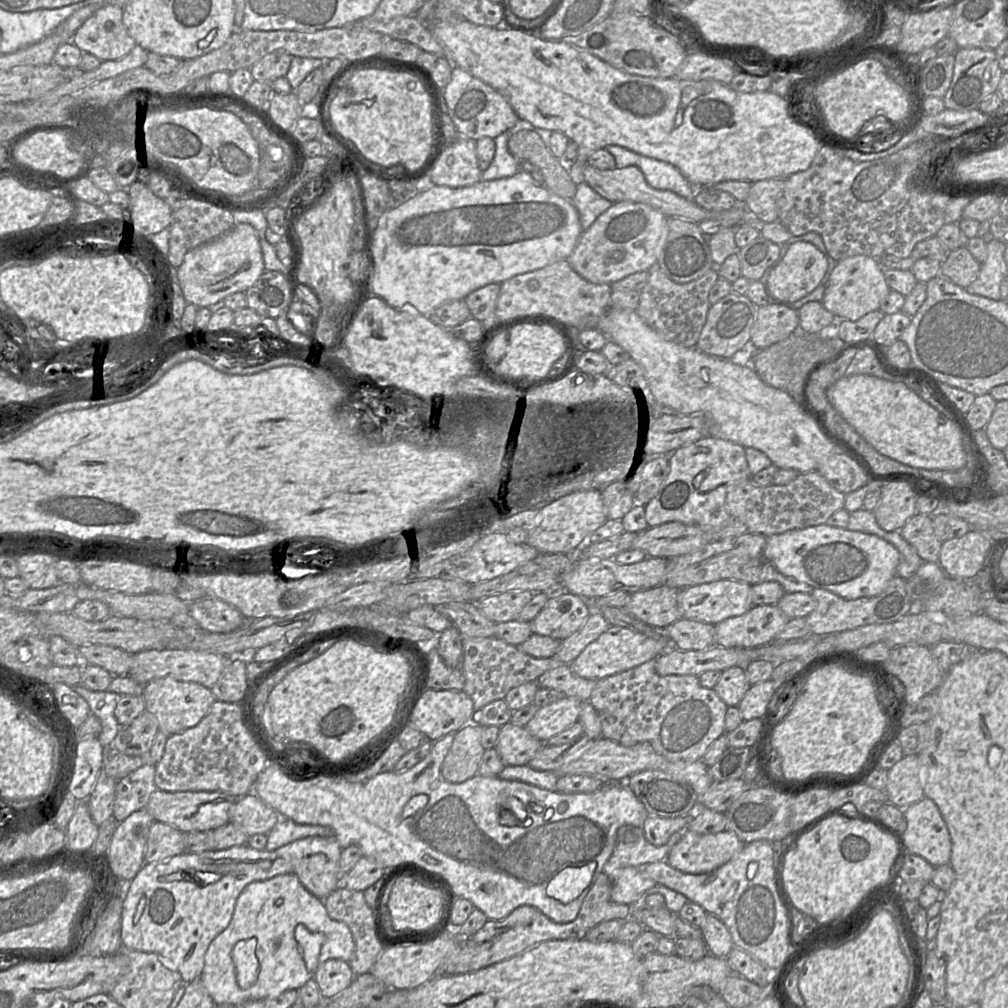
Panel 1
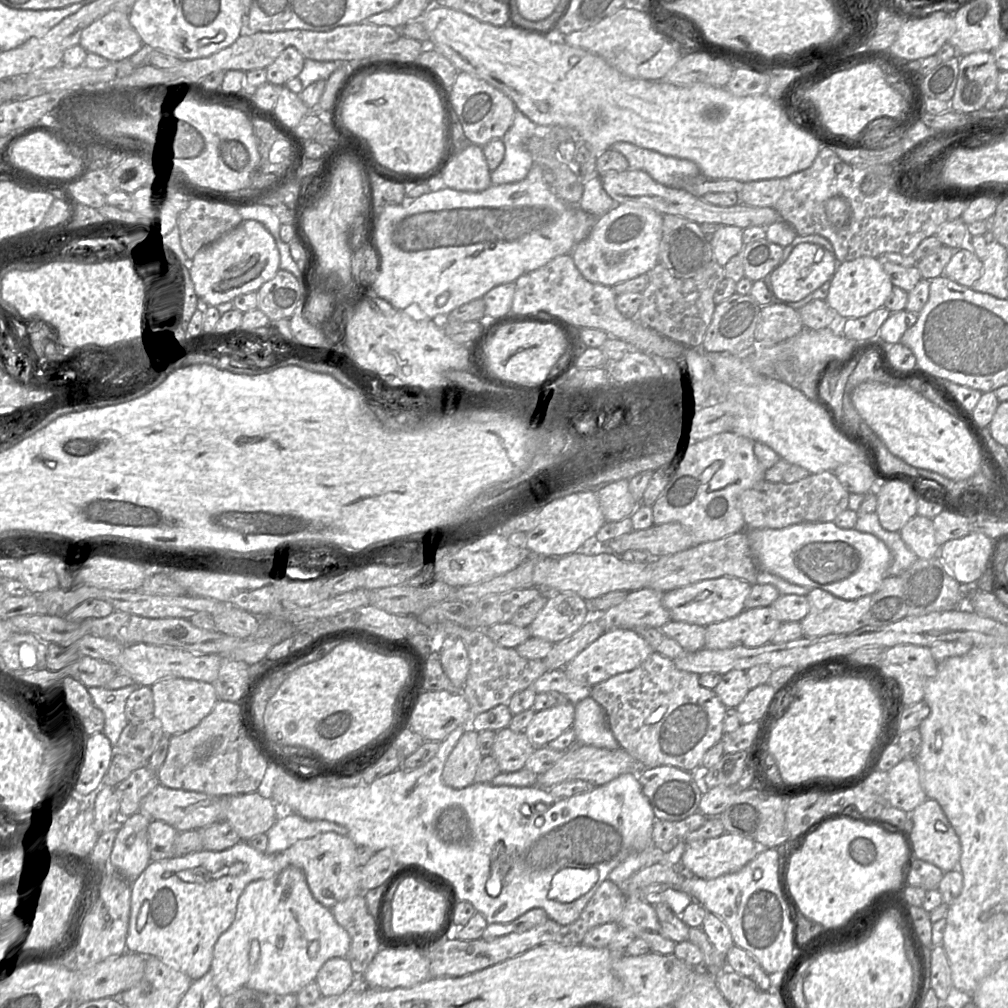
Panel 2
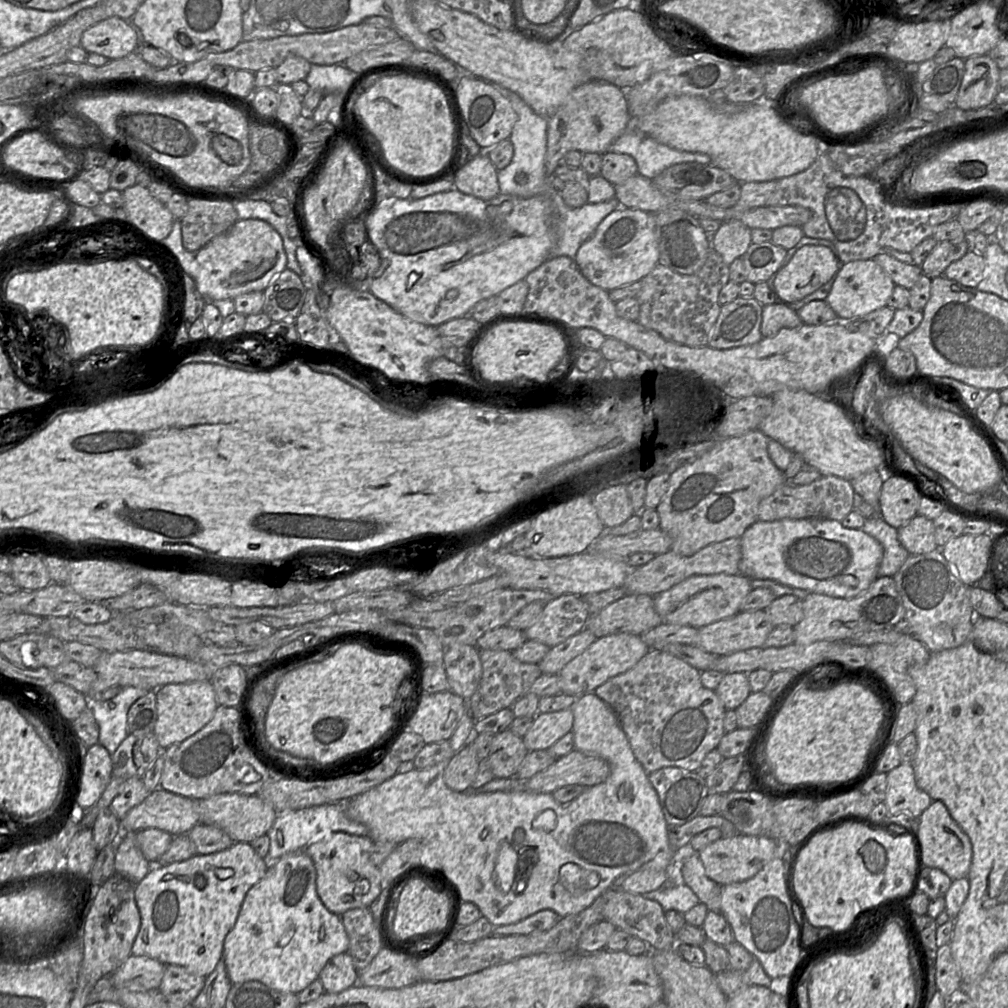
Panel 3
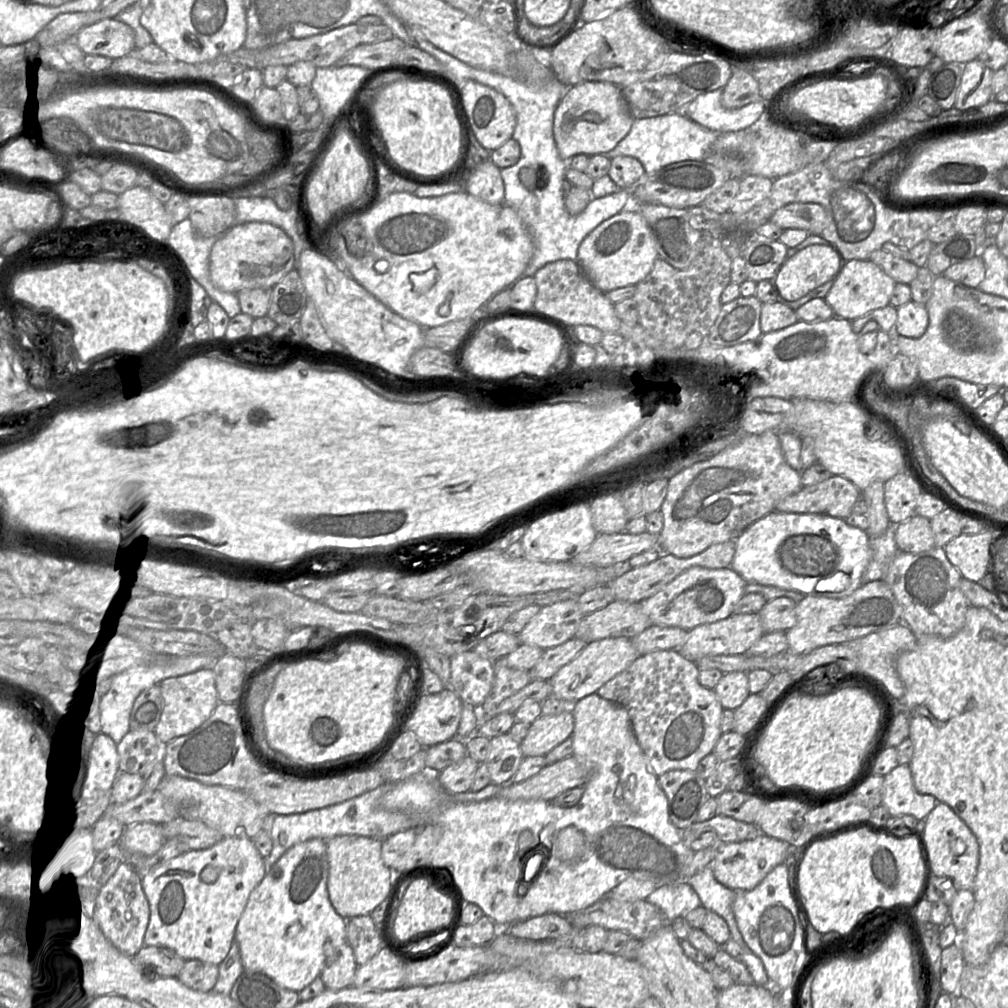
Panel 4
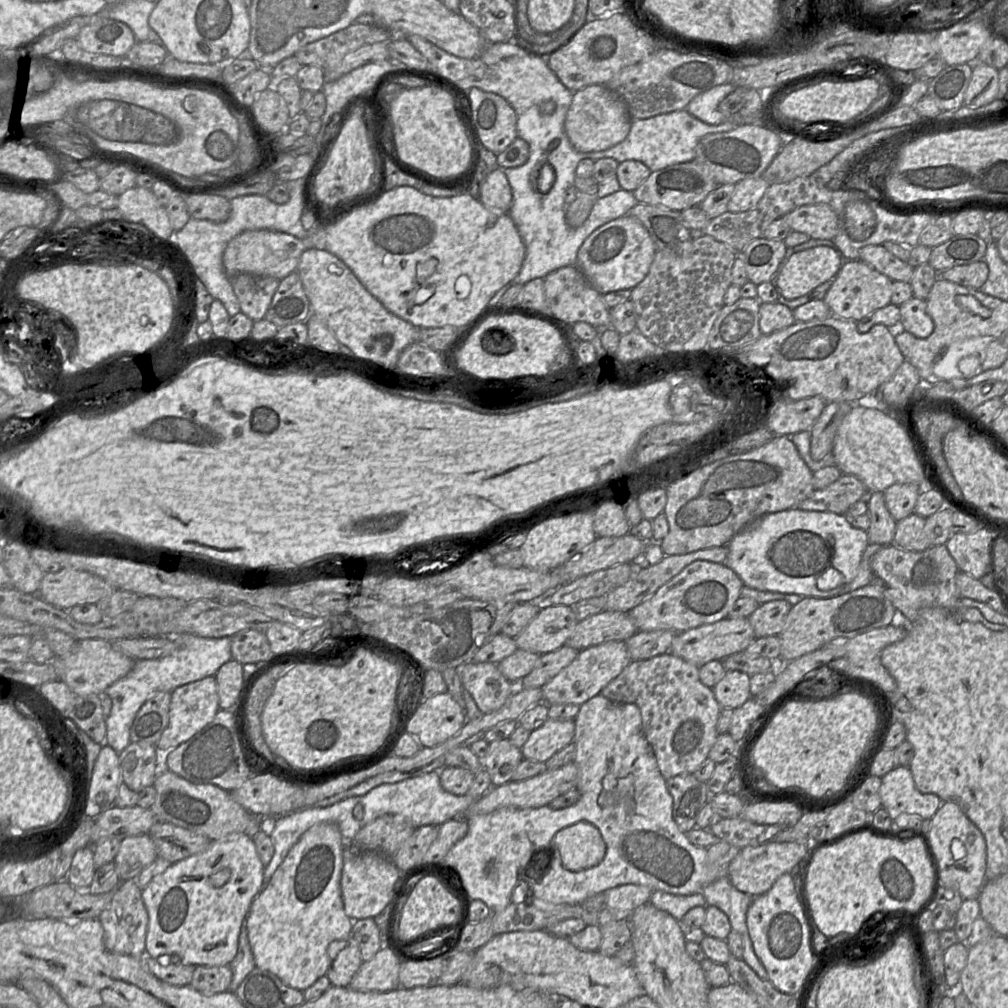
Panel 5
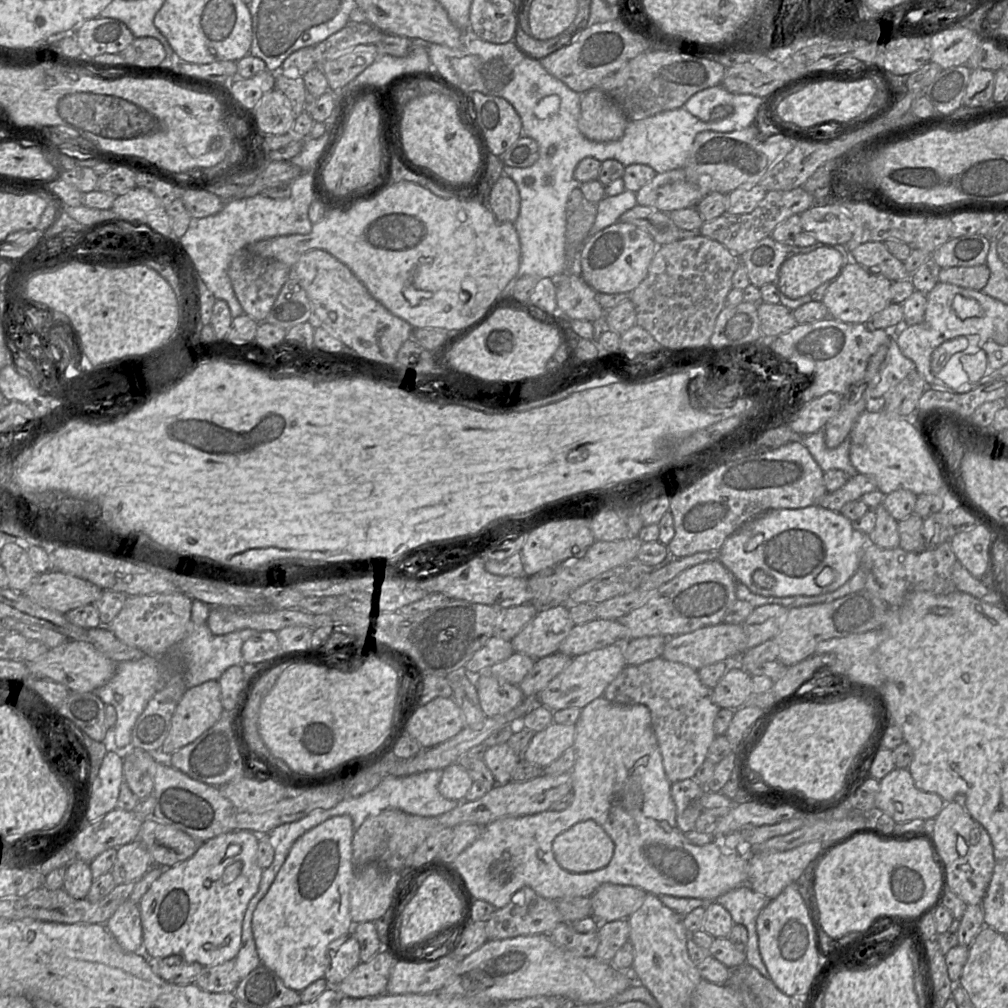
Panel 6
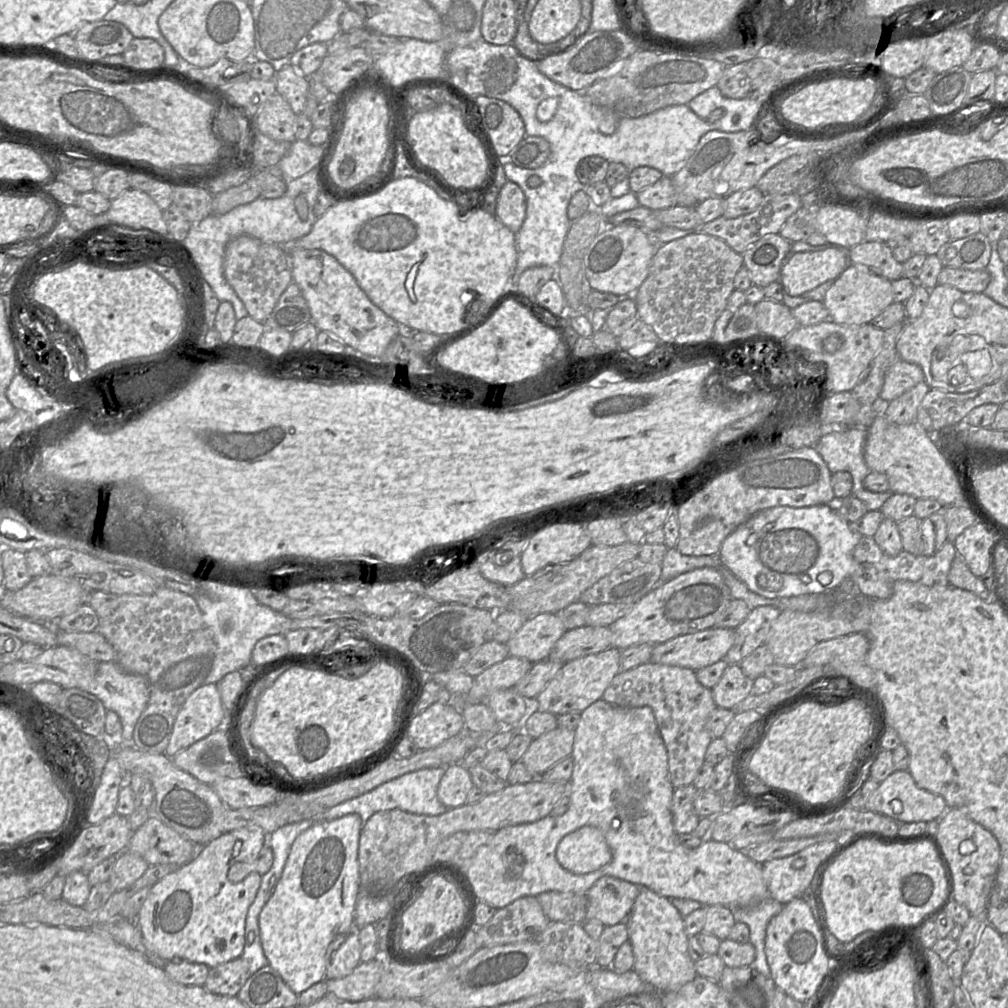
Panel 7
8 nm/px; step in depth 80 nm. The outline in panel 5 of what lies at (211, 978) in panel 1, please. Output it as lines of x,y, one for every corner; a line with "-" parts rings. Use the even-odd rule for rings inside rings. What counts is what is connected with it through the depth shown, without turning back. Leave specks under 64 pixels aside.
337,824
313,825
293,845
271,880
253,899
245,919
256,968
273,973
285,985
301,992
326,974
331,963
327,953
329,944
351,938
354,920
344,911
340,889
345,844

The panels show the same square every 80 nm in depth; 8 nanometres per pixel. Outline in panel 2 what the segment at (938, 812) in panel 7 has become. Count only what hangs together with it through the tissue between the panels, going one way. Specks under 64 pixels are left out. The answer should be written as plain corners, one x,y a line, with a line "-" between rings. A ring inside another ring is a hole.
903,759
888,771
888,776
889,785
884,794
885,803
911,813
927,800
915,759

